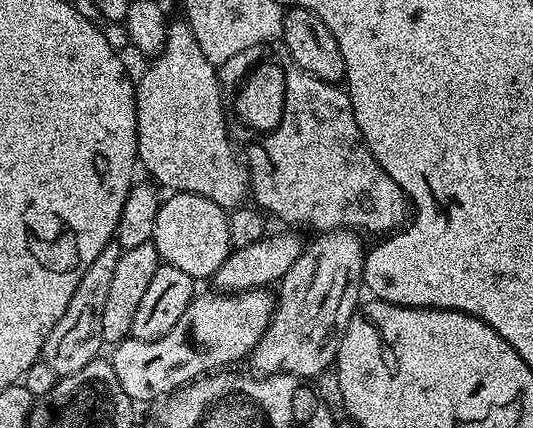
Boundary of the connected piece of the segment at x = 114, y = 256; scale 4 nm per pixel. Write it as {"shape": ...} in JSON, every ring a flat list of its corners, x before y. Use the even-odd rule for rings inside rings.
{"shape":[[115,240,108,242,91,260,91,268,83,272,83,280,79,280,79,288,75,288,75,296,71,296,71,304,67,304,67,312,59,316,59,324,51,328,51,332,45,338,45,347,41,350,41,358,59,376,79,372,79,368,87,368,93,358,102,353,103,343,103,304,107,304,107,295,111,289,111,279,115,276,115,268,119,265,121,245]]}

